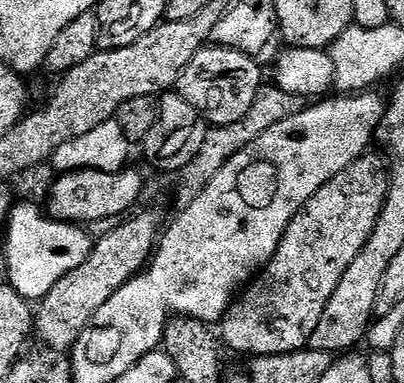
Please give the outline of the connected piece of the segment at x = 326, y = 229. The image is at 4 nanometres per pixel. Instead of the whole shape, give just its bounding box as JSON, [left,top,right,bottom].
[221,151,388,357]

